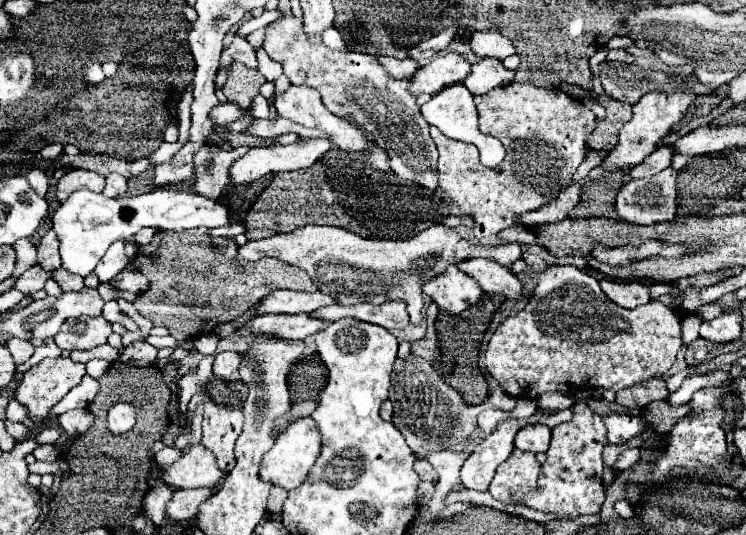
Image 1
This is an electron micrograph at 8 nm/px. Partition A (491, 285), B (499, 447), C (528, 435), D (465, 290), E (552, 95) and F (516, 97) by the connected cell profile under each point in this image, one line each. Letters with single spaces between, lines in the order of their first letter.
A
B
C
D
E F

